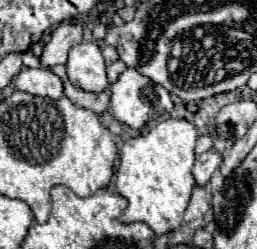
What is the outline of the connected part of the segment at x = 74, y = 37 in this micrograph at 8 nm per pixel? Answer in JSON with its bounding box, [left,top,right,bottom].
[41,23,85,67]

